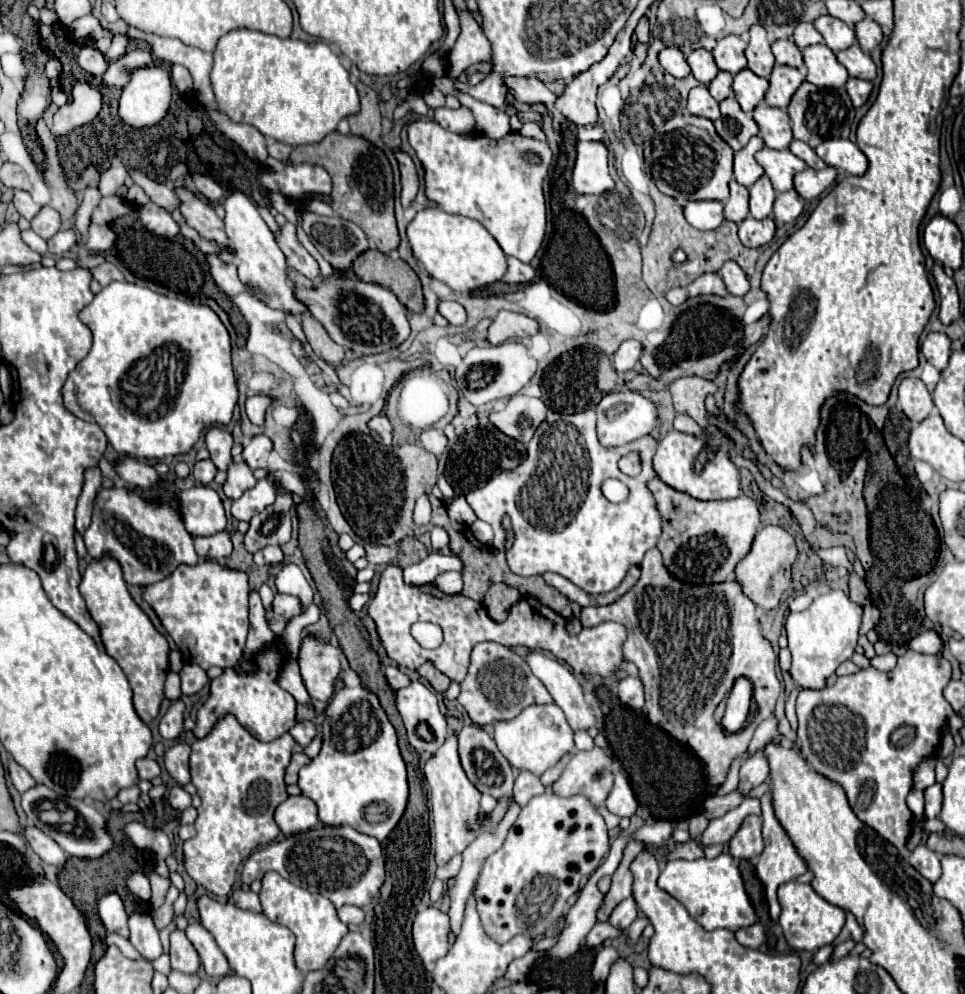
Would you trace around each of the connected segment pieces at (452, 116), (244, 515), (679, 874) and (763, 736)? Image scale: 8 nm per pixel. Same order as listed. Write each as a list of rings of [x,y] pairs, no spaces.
[[[438,107],[434,109],[434,120],[440,126],[455,133],[472,131],[476,127],[474,115],[468,107],[458,107],[458,109],[448,109],[448,107]]]
[[[260,479],[252,489],[244,491],[240,499],[232,503],[232,515],[238,521],[250,521],[256,513],[262,513],[276,499],[276,491],[266,479]]]
[[[720,853],[714,859],[676,859],[668,861],[658,877],[658,887],[678,899],[690,917],[698,921],[704,929],[730,929],[736,931],[740,927],[748,927],[756,923],[754,907],[744,891],[744,883],[738,871],[738,865],[730,853]]]
[[[774,717],[762,721],[762,723],[758,725],[758,729],[756,729],[756,733],[754,733],[748,749],[746,749],[748,757],[752,757],[752,753],[758,753],[758,751],[764,747],[764,743],[770,741],[776,733],[778,733],[778,727],[776,727],[776,719],[774,719]]]

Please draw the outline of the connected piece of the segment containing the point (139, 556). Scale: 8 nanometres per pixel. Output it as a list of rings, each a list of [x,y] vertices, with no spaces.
[[[168,477],[158,479],[154,501],[130,487],[100,487],[94,501],[92,523],[84,533],[84,543],[92,559],[102,559],[108,553],[120,563],[126,583],[140,587],[148,585],[148,581],[156,583],[168,577],[180,563],[194,565],[198,559],[192,535],[184,525],[180,503],[174,495],[174,483]]]

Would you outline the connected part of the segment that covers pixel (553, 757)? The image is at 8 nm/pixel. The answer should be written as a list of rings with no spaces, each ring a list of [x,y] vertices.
[[[556,703],[550,705],[530,705],[518,717],[510,721],[498,721],[494,725],[494,741],[500,753],[510,761],[510,765],[518,771],[530,771],[538,777],[554,767],[566,753],[576,751],[574,737],[568,721],[564,721],[564,713]]]

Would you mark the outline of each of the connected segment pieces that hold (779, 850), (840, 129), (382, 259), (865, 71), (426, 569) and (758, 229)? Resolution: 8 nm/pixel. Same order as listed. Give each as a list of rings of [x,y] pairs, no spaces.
[[[764,793],[762,795],[762,819],[764,819],[764,827],[762,827],[762,837],[764,837],[764,851],[756,863],[756,877],[760,879],[760,883],[764,885],[764,895],[766,895],[766,901],[768,901],[768,909],[770,909],[770,917],[772,921],[776,923],[780,919],[780,913],[782,913],[782,907],[778,903],[778,897],[776,897],[776,889],[780,883],[786,883],[786,881],[794,881],[796,877],[800,877],[802,873],[806,873],[806,863],[804,859],[796,853],[796,847],[792,845],[792,841],[788,839],[786,831],[782,829],[782,825],[778,823],[778,819],[774,817],[774,809],[772,809],[772,799],[770,799],[770,793]]]
[[[804,81],[788,105],[788,115],[792,121],[794,139],[800,139],[812,147],[818,147],[826,139],[838,139],[838,137],[848,139],[850,127],[854,121],[854,107],[846,93],[846,87],[824,89]]]
[[[368,249],[360,257],[356,257],[352,271],[362,281],[384,285],[384,289],[392,291],[398,297],[398,301],[412,313],[424,311],[424,295],[420,279],[402,259],[392,261],[378,249]]]
[[[856,43],[850,49],[840,51],[836,57],[848,69],[850,77],[858,77],[858,79],[866,79],[866,81],[872,81],[876,77],[874,61]]]
[[[432,551],[426,559],[404,569],[404,581],[410,585],[434,583],[434,579],[444,571],[462,571],[464,563],[456,553]]]
[[[746,217],[740,223],[738,235],[740,235],[742,245],[746,245],[746,247],[762,247],[774,237],[774,231],[776,231],[776,225],[774,225],[774,221],[770,217],[762,219],[762,221],[756,221],[754,217]]]

